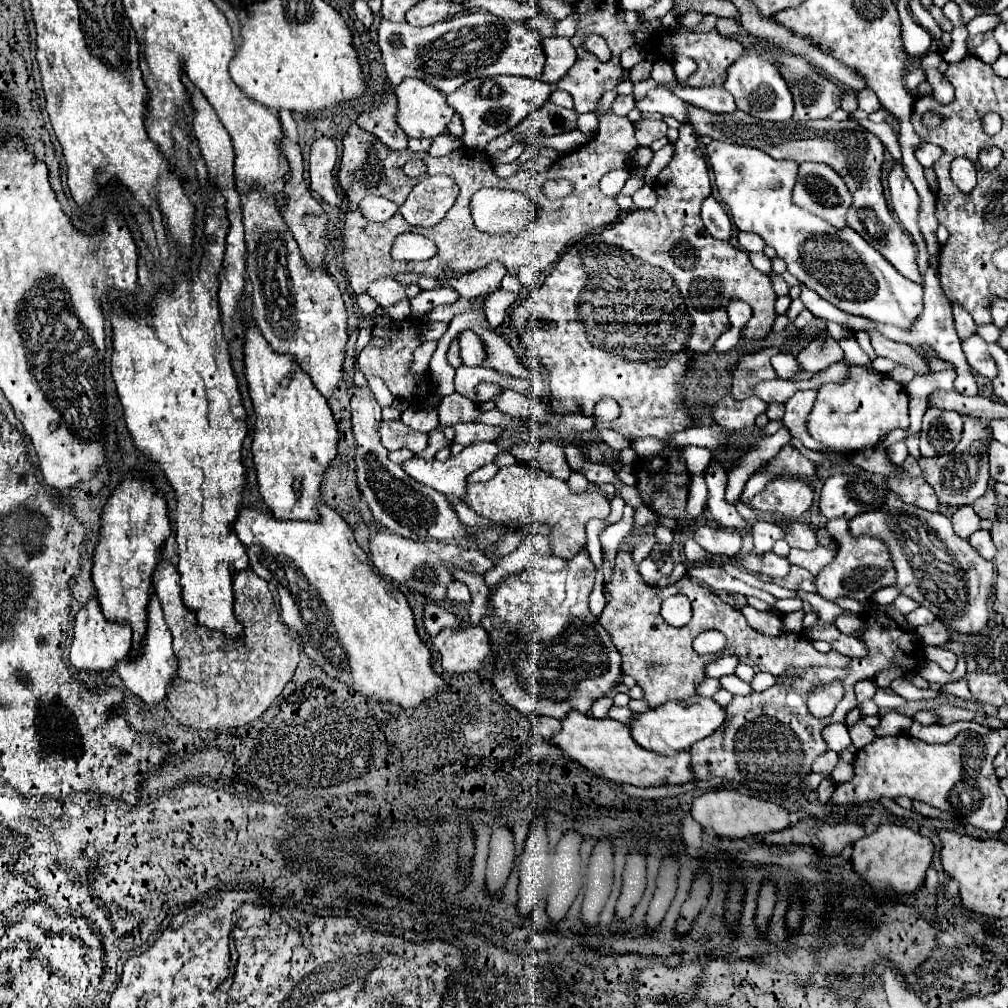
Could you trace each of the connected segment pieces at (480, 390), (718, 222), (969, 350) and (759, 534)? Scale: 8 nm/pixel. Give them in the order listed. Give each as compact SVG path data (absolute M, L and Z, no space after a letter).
M481 382L477 386L477 398L479 402L487 402L487 400L493 400L495 394L499 394L503 388L499 388L497 384L487 384L487 382Z
M709 196L703 202L701 218L703 218L703 224L705 224L707 232L713 238L717 238L717 240L729 240L731 238L731 222L729 222L729 216L723 210L721 202L717 202L713 196Z
M973 334L971 338L967 338L967 340L963 342L963 352L965 352L965 356L967 356L969 366L971 366L977 374L981 374L981 376L985 376L985 378L989 378L989 380L993 380L993 378L997 376L997 366L995 366L993 358L991 358L991 354L989 354L989 350L987 350L987 342L985 342L981 336Z
M757 522L753 526L753 538L755 538L755 548L767 552L779 538L783 538L783 530L773 522Z

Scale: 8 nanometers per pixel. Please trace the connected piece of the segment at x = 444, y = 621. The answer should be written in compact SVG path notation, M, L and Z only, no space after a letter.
M427 602L425 612L423 612L423 626L429 634L437 634L441 628L457 628L459 626L459 618L451 612L447 612L441 604L435 602Z

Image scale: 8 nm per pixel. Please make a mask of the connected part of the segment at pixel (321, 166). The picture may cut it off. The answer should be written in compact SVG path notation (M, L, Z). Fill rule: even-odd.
M319 138L311 144L309 156L309 188L317 192L327 204L345 208L339 194L335 192L333 168L337 162L337 148L331 138Z

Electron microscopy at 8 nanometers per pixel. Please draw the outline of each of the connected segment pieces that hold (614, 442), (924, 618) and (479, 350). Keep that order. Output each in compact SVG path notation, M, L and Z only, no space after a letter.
M602 430L600 436L602 440L613 449L622 450L623 448L630 447L630 442L614 430Z
M917 608L917 610L913 610L913 612L907 616L907 620L909 620L909 624L911 624L913 628L919 628L921 624L933 622L935 616L933 616L933 612L927 610L927 608Z
M461 332L457 340L461 346L461 358L465 366L479 366L485 360L485 346L475 332Z

